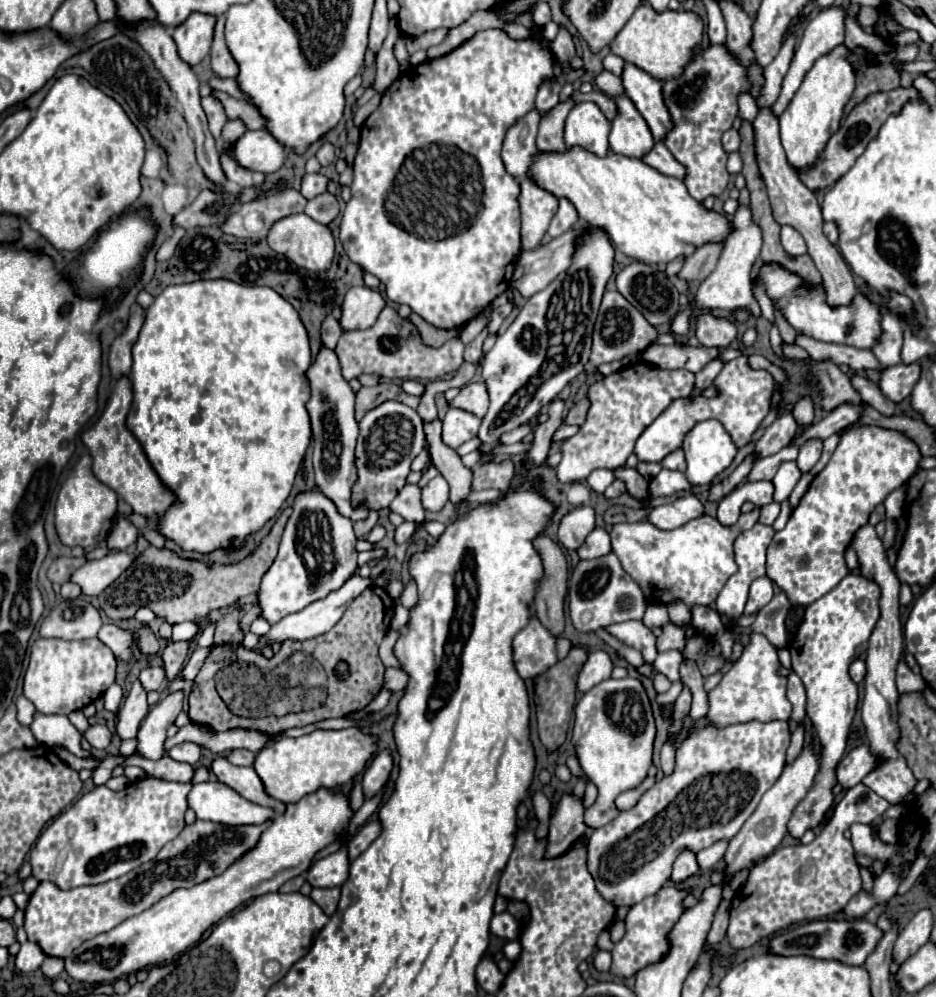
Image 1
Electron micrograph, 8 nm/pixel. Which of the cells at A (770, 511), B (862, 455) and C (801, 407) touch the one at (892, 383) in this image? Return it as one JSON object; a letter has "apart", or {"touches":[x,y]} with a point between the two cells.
{"A":"apart","B":"apart","C":"apart"}

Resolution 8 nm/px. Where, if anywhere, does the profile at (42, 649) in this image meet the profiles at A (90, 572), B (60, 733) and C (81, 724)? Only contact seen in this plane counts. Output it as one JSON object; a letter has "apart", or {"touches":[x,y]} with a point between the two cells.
{"A":"apart","B":{"touches":[52,713]},"C":{"touches":[74,711]}}

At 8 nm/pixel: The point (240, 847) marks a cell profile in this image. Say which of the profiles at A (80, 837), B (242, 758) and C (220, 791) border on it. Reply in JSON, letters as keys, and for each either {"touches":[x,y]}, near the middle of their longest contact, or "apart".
{"A":{"touches":[117,877]},"B":"apart","C":{"touches":[233,825]}}

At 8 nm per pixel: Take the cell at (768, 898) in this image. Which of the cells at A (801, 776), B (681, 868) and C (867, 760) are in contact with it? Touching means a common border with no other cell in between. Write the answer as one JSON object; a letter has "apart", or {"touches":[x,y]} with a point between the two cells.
{"A":{"touches":[764,858]},"B":"apart","C":{"touches":[853,786]}}

